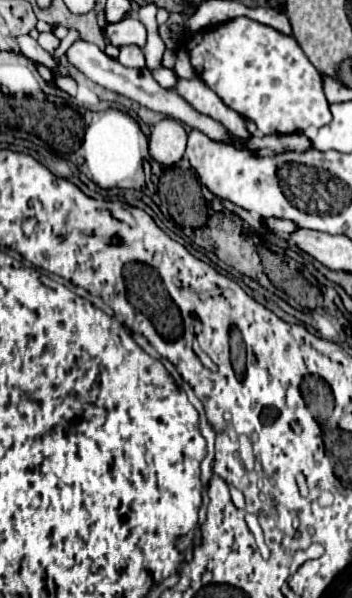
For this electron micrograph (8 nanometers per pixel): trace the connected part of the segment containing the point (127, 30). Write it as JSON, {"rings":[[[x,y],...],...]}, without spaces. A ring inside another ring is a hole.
{"rings":[[[128,16],[126,20],[122,20],[118,24],[108,24],[106,38],[114,46],[136,44],[136,46],[144,48],[144,44],[146,44],[146,26],[136,16]]]}

